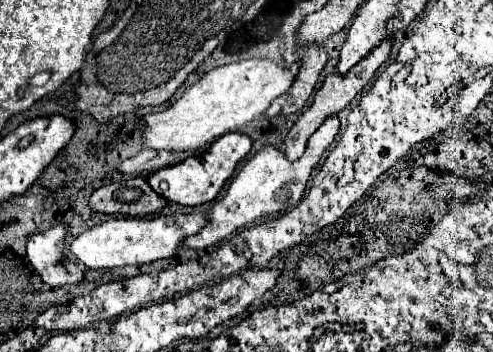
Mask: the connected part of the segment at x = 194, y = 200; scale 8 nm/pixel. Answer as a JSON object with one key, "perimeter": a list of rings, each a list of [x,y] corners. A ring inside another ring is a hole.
{"perimeter":[[[229,132],[221,138],[217,138],[201,156],[191,156],[191,158],[185,158],[183,162],[175,164],[175,166],[161,168],[161,170],[149,174],[147,182],[167,202],[175,202],[175,204],[183,204],[183,206],[199,206],[199,204],[211,202],[221,192],[225,180],[233,174],[235,166],[239,164],[241,158],[247,156],[249,150],[251,150],[251,138],[249,136],[239,134],[239,132]],[[161,180],[165,180],[169,184],[169,188],[165,192],[159,188]]]}

